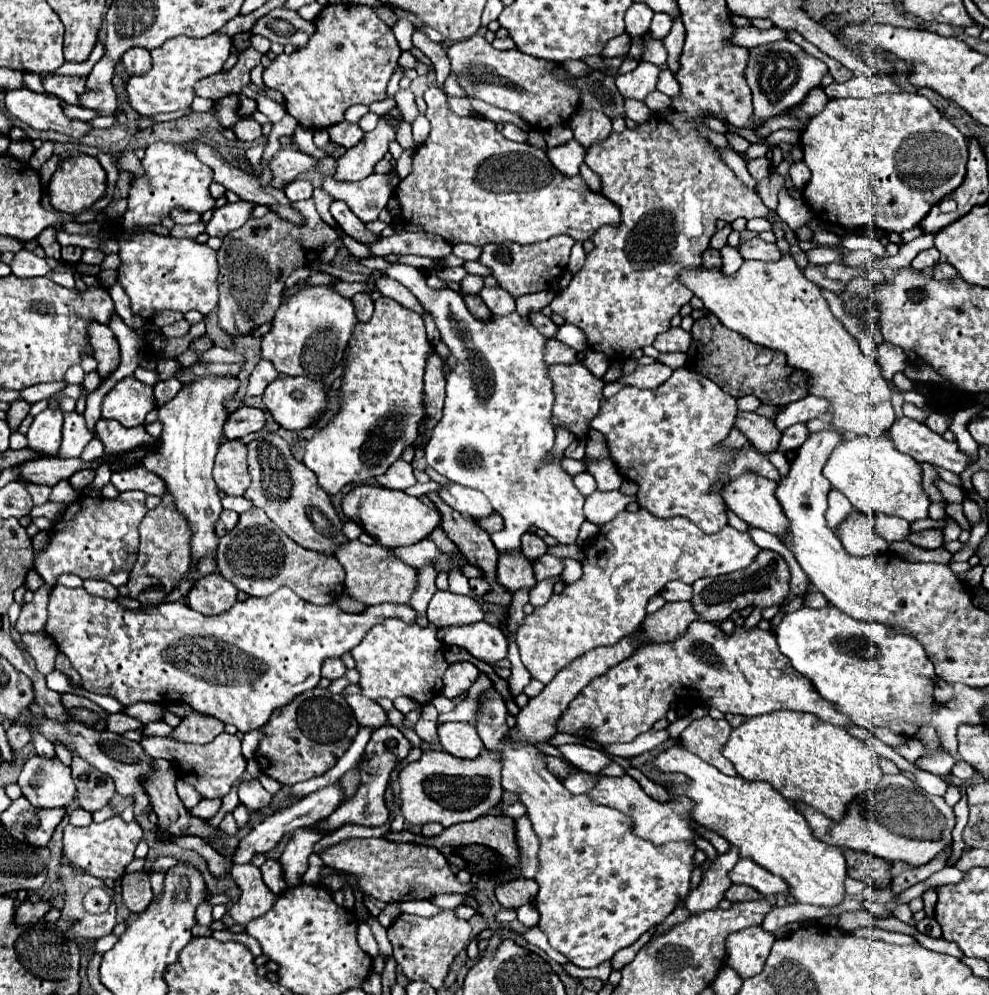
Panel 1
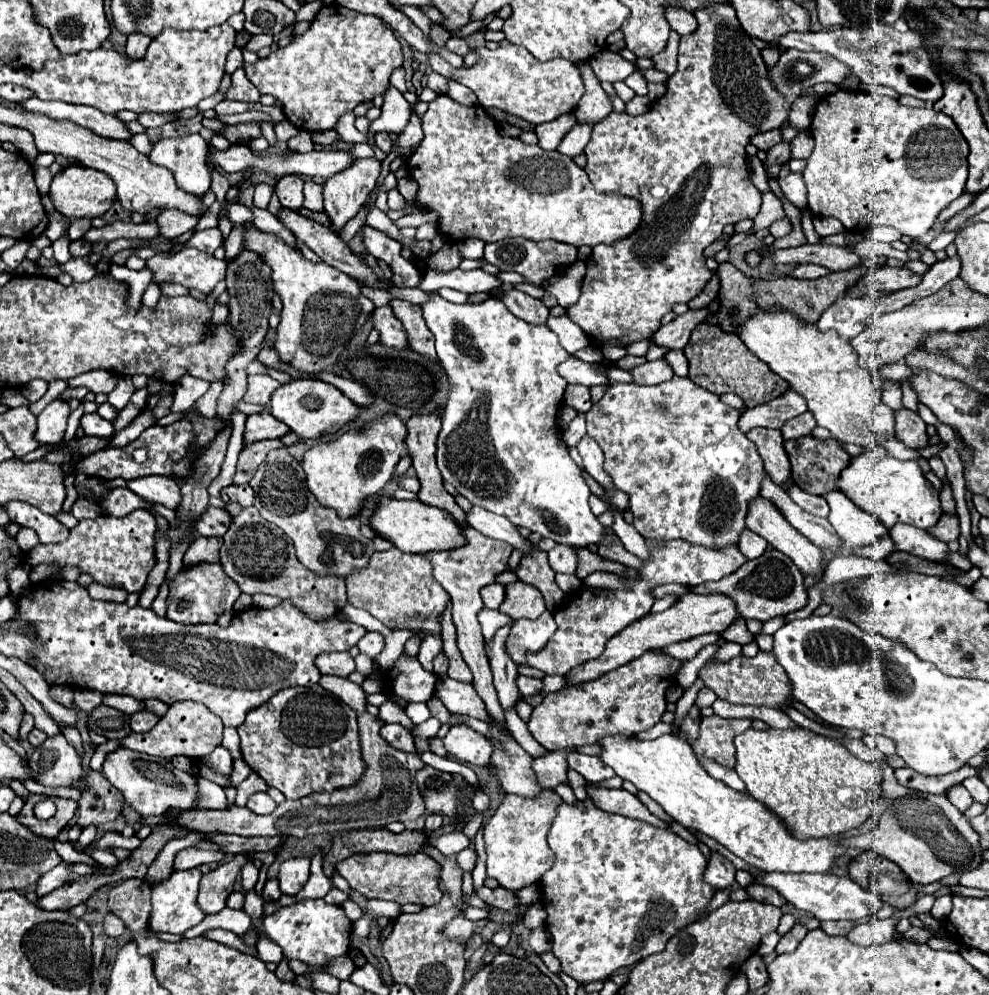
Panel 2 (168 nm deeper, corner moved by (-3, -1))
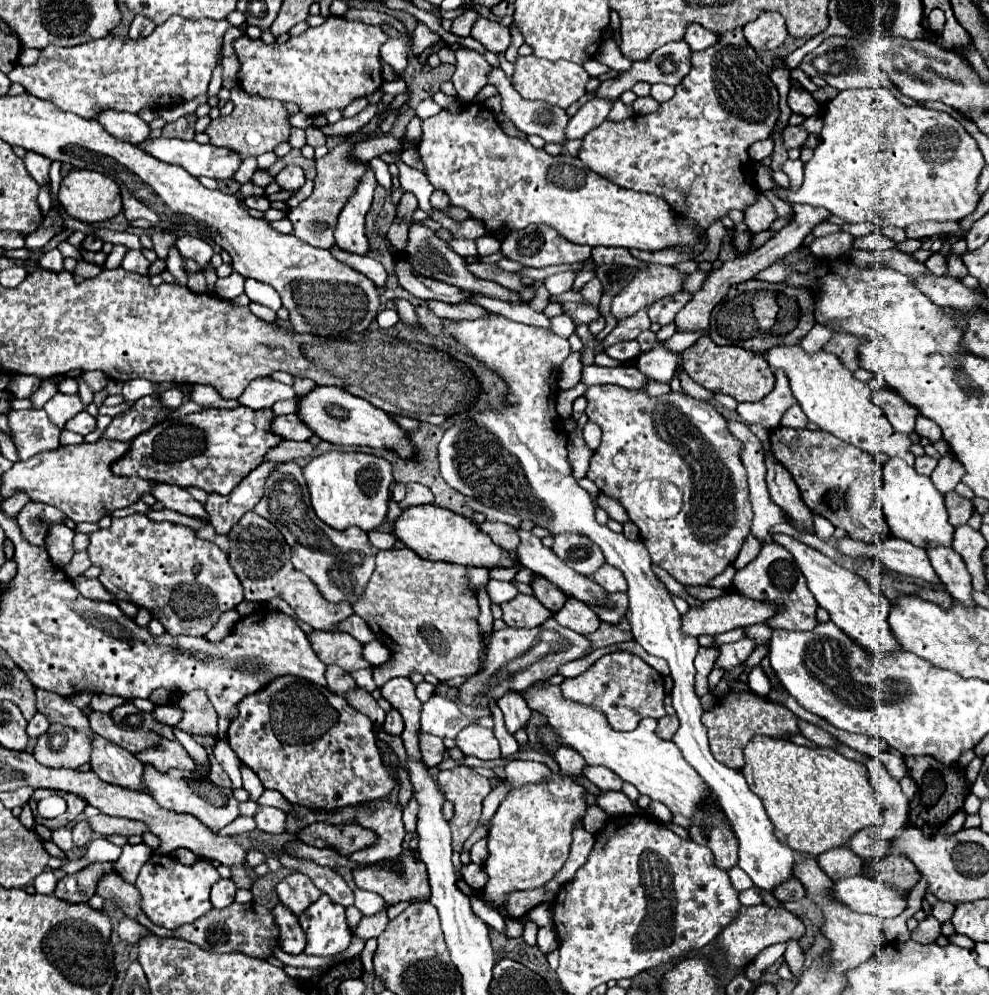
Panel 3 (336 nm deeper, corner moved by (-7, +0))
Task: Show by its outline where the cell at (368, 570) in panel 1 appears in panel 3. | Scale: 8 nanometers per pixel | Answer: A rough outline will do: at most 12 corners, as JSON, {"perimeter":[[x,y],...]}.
{"perimeter":[[382,550],[352,608],[392,652],[374,670],[480,668],[466,566]]}

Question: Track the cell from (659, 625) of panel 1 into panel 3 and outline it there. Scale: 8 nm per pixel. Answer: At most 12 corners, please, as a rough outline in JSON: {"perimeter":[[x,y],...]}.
{"perimeter":[[738,592],[690,606],[682,632],[716,636],[764,622],[774,604]]}

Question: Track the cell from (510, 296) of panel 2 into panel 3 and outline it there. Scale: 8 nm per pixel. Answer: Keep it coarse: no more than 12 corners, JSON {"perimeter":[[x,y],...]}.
{"perimeter":[[414,222],[404,250],[412,266],[436,280],[524,304],[518,292],[468,272],[434,230]]}

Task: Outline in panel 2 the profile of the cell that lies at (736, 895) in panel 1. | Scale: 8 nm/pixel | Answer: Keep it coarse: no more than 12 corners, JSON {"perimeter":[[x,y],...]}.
{"perimeter":[[754,883],[746,887],[756,901],[784,907],[786,899],[778,891]]}

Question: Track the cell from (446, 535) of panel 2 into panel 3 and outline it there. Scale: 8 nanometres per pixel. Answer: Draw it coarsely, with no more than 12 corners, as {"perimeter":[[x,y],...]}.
{"perimeter":[[436,504],[404,508],[394,536],[418,556],[512,566],[470,518]]}

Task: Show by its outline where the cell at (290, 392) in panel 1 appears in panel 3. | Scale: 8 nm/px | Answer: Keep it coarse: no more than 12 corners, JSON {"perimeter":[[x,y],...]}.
{"perimeter":[[316,386],[296,416],[322,440],[412,456],[408,434],[344,388]]}

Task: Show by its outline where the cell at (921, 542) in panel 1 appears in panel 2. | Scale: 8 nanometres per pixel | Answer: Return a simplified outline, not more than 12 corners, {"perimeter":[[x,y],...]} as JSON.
{"perimeter":[[942,513],[930,529],[940,541],[960,537],[958,515]]}

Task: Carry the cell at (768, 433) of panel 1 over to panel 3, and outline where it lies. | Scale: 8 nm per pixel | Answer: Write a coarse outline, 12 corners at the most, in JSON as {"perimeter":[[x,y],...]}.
{"perimeter":[[766,452],[766,484],[772,500],[798,530],[812,530],[794,478]]}

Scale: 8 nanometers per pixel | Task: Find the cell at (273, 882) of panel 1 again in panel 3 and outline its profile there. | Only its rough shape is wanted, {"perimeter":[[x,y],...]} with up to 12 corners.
{"perimeter":[[280,902],[272,912],[282,950],[300,954],[306,936],[298,918]]}

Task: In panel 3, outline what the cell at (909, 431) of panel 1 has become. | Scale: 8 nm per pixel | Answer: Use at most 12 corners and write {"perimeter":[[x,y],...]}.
{"perimeter":[[876,390],[882,408],[896,432],[914,432],[918,410],[894,390]]}

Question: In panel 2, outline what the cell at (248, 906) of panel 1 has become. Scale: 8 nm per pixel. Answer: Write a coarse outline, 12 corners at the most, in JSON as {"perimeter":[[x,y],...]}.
{"perimeter":[[254,863],[242,867],[242,887],[254,889],[258,881],[258,869]]}

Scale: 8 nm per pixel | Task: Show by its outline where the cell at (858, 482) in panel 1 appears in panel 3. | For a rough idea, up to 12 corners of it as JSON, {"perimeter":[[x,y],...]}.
{"perimeter":[[900,458],[878,498],[892,536],[950,546],[944,496]]}

